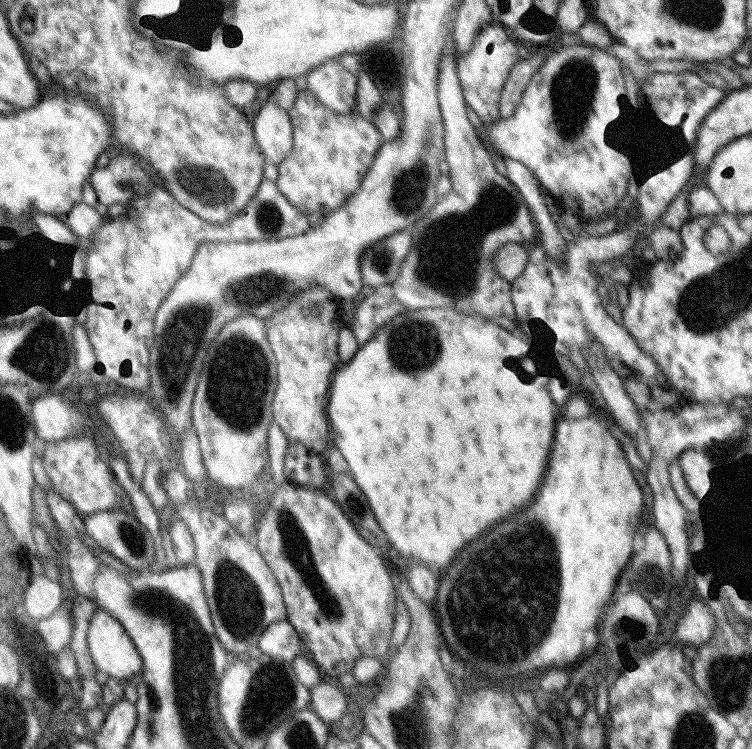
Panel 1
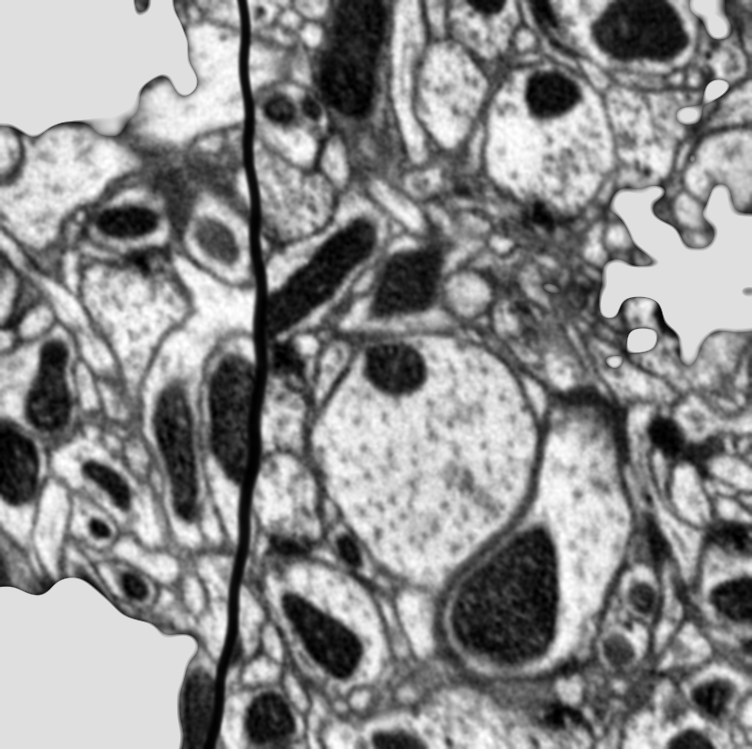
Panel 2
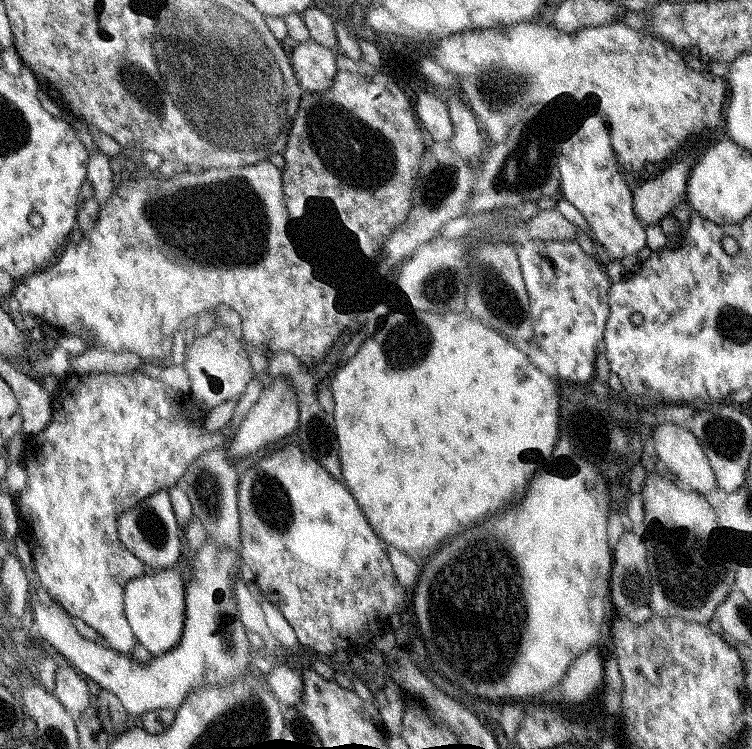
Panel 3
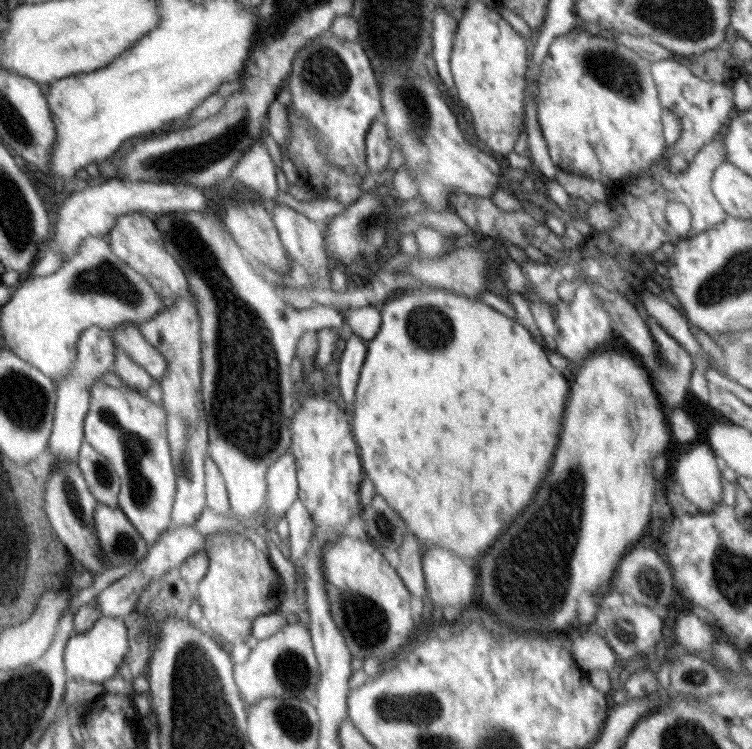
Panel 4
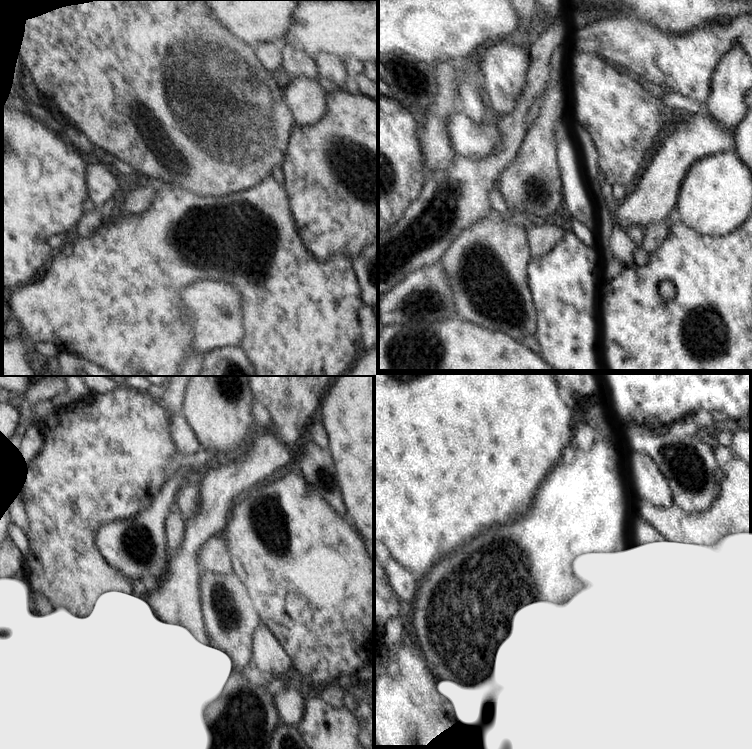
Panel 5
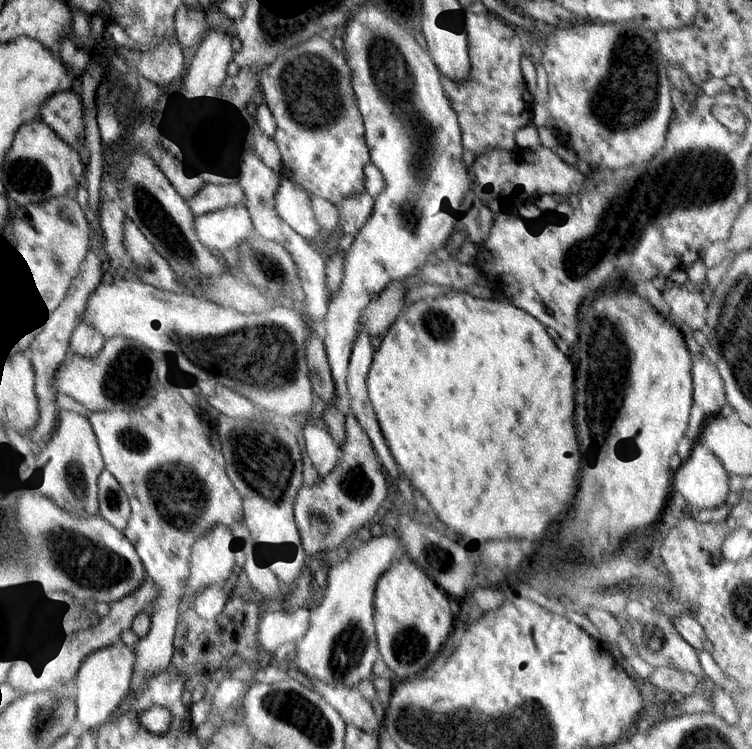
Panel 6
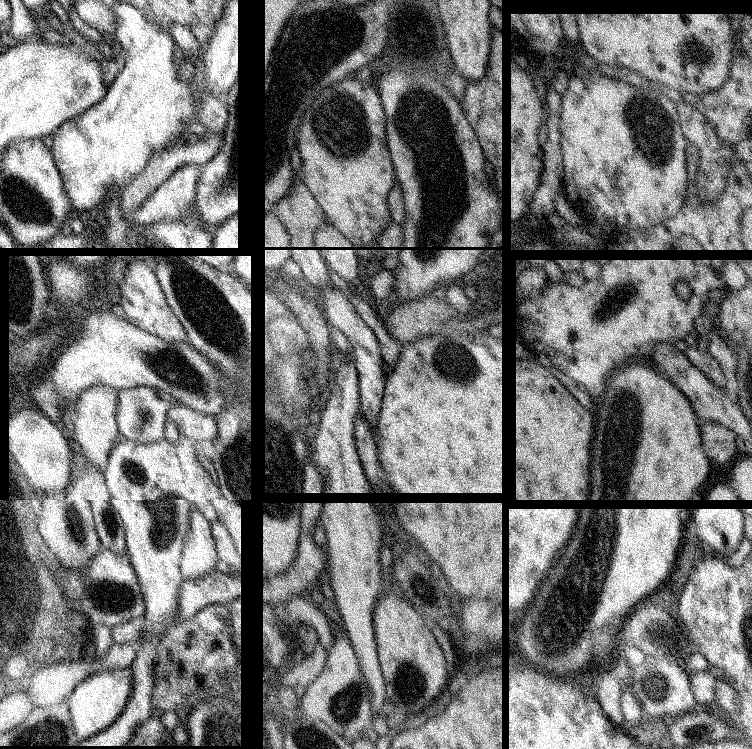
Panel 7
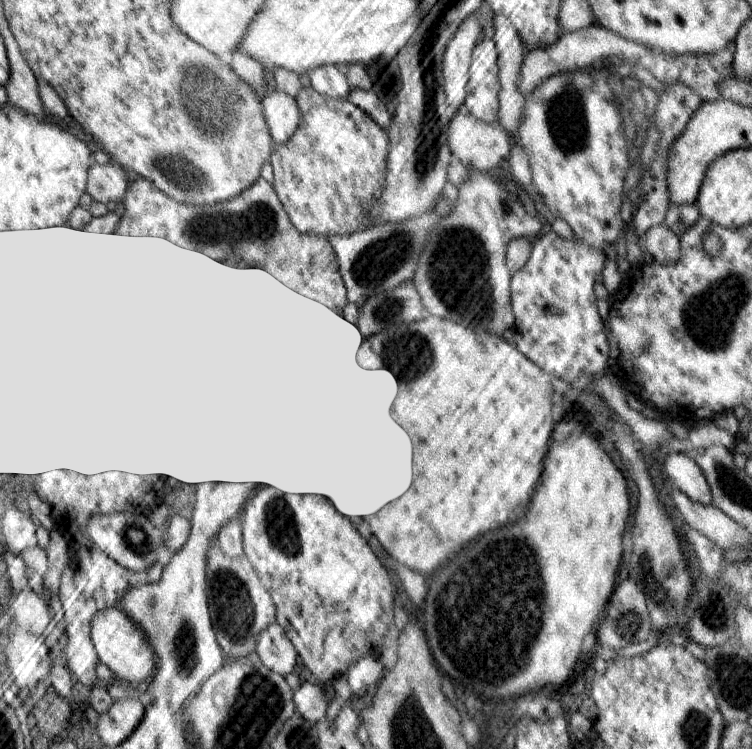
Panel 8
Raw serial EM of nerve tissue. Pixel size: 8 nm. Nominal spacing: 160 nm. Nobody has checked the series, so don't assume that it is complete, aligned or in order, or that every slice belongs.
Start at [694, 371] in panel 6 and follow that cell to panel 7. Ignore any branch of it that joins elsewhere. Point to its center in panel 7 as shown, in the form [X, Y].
[721, 443]

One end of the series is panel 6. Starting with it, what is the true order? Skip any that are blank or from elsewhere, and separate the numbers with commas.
6, 7, 4, 2, 1, 8, 5, 3

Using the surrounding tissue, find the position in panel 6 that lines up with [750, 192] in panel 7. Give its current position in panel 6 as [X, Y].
[730, 140]

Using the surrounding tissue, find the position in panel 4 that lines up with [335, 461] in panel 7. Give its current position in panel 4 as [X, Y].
[324, 423]

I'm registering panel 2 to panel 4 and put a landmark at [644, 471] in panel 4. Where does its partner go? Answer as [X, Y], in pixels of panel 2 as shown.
[627, 490]

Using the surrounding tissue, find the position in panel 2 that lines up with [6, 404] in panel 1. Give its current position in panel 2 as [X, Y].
[0, 457]

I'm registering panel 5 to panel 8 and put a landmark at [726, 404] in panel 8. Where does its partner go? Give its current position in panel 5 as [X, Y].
[702, 403]

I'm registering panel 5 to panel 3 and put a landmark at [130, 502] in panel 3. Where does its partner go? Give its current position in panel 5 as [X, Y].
[112, 525]

